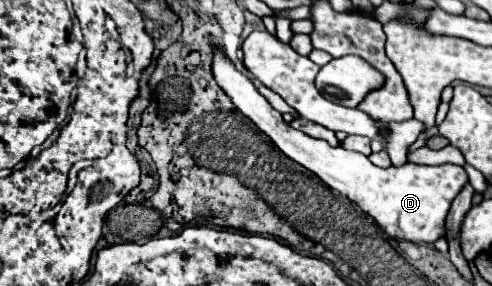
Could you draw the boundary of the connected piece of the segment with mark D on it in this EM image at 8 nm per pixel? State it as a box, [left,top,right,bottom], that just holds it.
[214,50,468,244]

